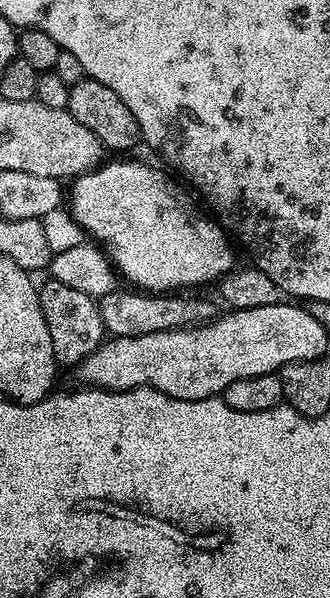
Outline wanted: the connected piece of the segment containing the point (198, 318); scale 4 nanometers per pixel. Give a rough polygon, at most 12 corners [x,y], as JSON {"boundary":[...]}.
{"boundary":[[117,291],[99,298],[112,337],[207,325],[215,300]]}

